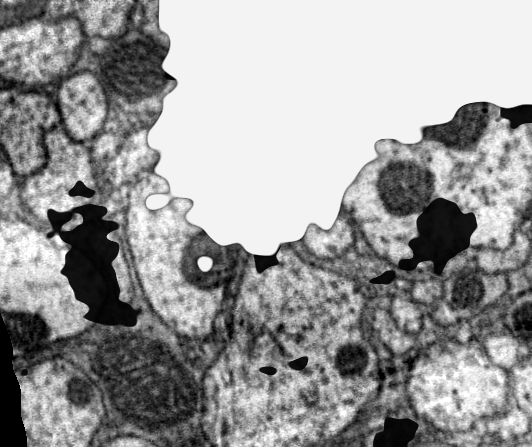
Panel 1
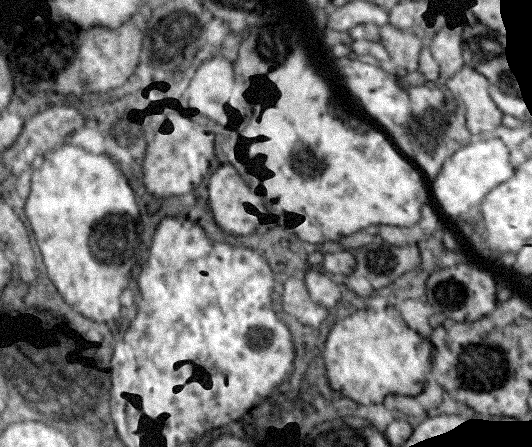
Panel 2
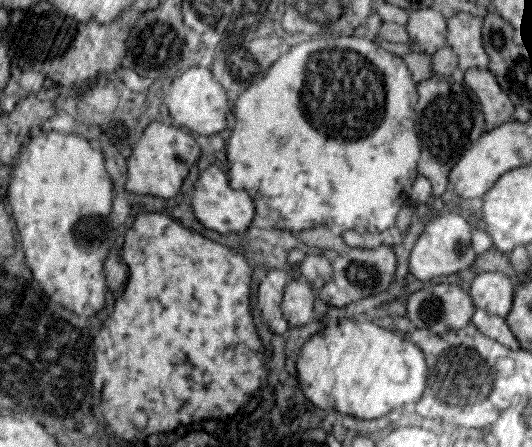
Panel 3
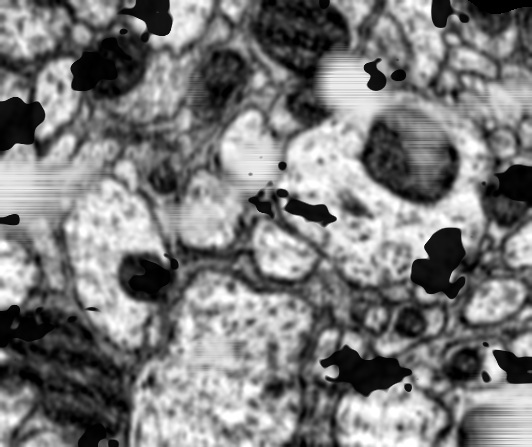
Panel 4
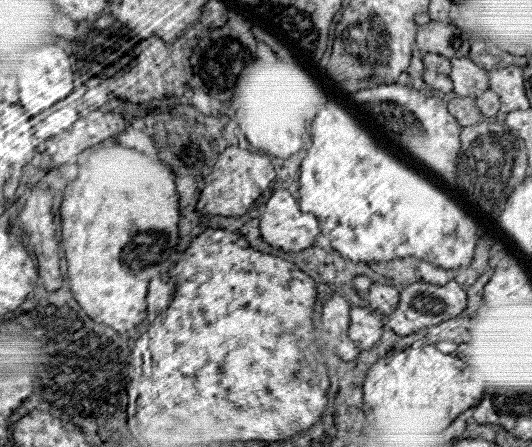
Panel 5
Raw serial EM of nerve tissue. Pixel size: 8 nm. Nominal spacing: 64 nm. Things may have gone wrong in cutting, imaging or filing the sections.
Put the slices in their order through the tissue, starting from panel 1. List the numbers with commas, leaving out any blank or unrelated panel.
1, 2, 4, 5, 3

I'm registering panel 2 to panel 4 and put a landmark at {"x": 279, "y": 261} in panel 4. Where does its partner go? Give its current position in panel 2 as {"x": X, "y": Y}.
{"x": 232, "y": 213}

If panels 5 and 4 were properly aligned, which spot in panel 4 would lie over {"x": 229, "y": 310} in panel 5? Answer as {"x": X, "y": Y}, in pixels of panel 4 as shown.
{"x": 224, "y": 351}

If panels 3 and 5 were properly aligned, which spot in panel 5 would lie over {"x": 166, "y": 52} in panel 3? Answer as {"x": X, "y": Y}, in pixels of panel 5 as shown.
{"x": 235, "y": 73}

